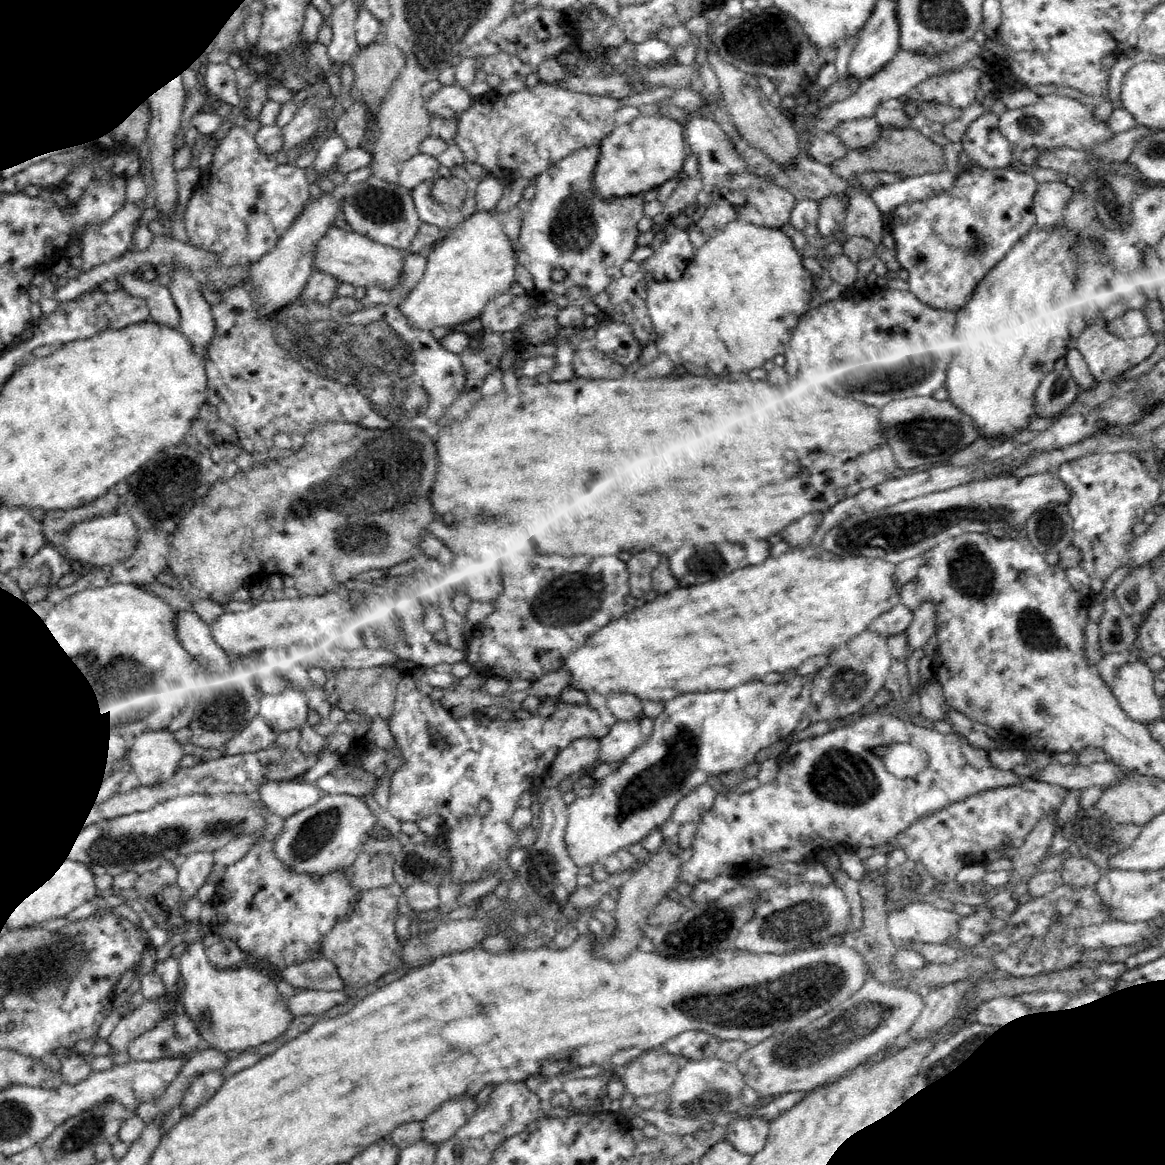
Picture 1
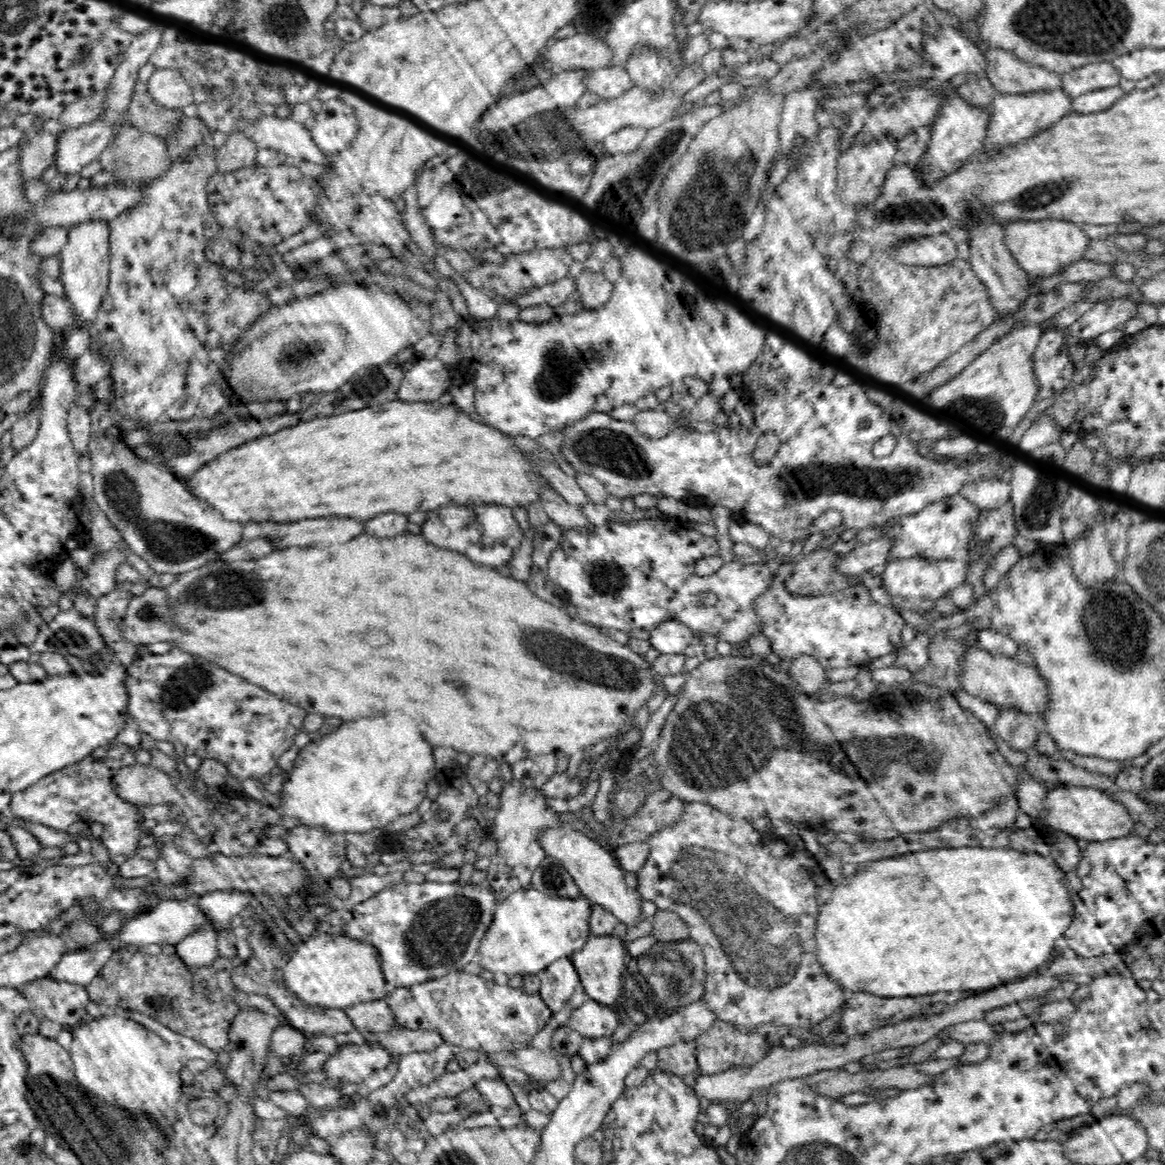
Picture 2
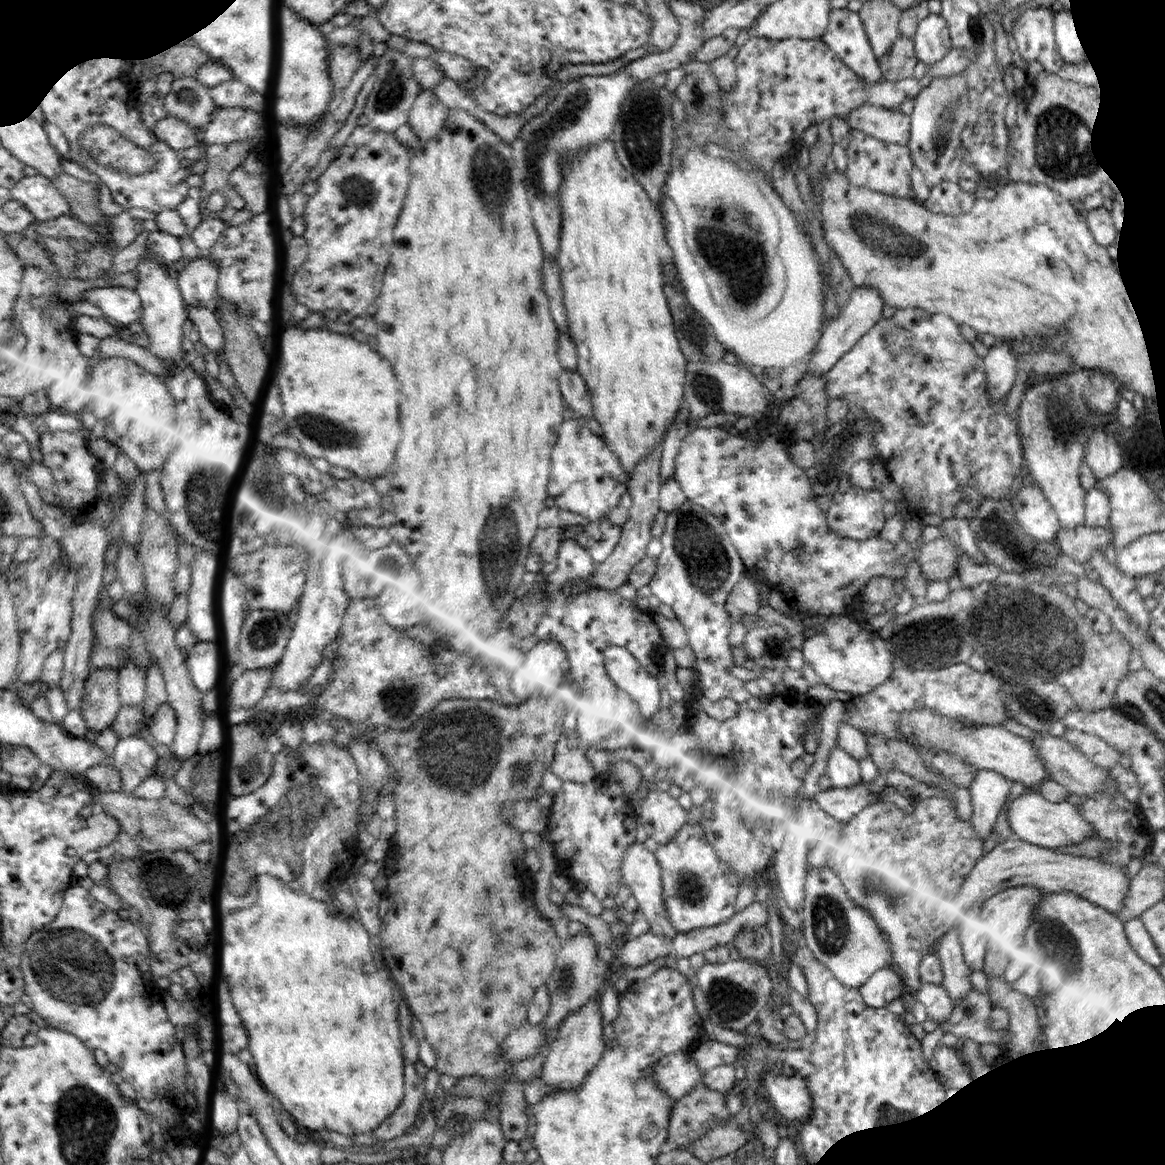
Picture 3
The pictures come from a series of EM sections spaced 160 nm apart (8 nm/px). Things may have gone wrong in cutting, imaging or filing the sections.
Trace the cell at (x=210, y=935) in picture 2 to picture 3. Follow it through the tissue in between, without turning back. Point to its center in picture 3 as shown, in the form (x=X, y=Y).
(x=121, y=304)

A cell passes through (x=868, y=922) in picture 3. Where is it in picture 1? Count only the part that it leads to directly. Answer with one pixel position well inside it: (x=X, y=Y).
(x=328, y=834)

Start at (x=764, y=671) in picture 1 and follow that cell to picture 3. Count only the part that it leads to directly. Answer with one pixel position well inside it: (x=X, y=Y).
(x=613, y=238)

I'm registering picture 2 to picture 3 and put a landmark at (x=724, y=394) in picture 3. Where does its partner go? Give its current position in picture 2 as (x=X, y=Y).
(x=435, y=372)

